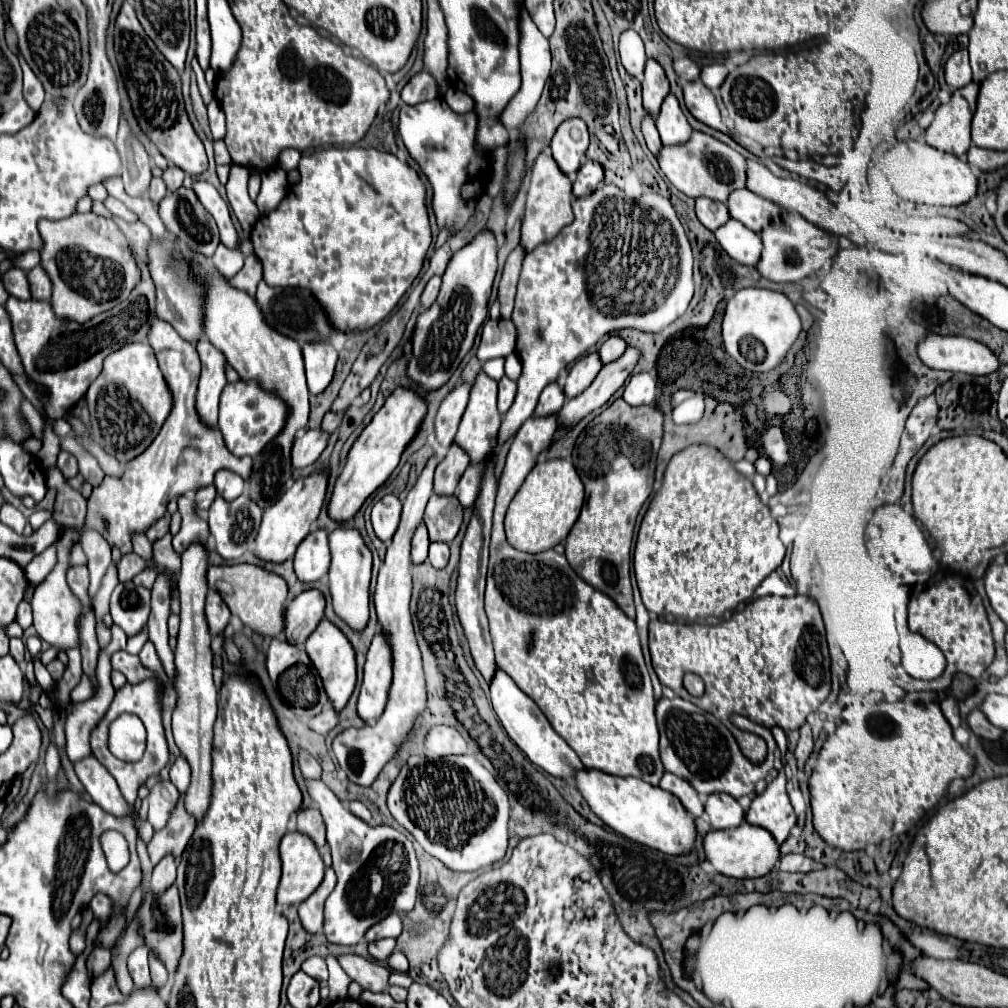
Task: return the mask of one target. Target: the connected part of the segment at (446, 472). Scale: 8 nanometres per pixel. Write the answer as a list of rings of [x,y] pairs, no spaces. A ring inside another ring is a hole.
[[[452,444],[446,458],[436,468],[434,494],[452,496],[456,492],[456,486],[458,486],[458,480],[460,480],[462,472],[468,468],[468,462],[470,460],[468,460],[466,452],[462,452],[462,448],[458,448],[456,444]]]

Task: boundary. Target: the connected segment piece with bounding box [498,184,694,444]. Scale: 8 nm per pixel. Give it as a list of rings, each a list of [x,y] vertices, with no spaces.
[[[604,184],[602,188],[594,190],[592,194],[588,196],[582,196],[582,198],[574,198],[572,200],[572,208],[574,208],[574,222],[566,228],[562,228],[558,232],[558,236],[554,236],[554,240],[550,242],[544,242],[540,246],[536,246],[526,258],[524,258],[524,266],[522,266],[522,274],[520,274],[520,282],[518,282],[518,294],[516,294],[516,306],[514,306],[514,312],[512,312],[512,320],[516,322],[516,328],[518,328],[518,346],[516,346],[516,354],[520,356],[522,360],[522,376],[518,378],[518,394],[516,394],[516,400],[514,404],[510,406],[510,410],[506,412],[504,420],[502,420],[502,426],[500,426],[500,444],[508,438],[508,436],[514,436],[514,432],[518,432],[518,428],[524,424],[524,420],[528,420],[538,404],[538,396],[540,392],[558,378],[560,370],[564,370],[568,364],[572,364],[576,358],[580,358],[582,354],[586,354],[592,346],[598,344],[598,340],[602,340],[606,334],[610,332],[616,332],[616,330],[622,330],[622,328],[636,328],[636,330],[642,330],[642,332],[662,332],[668,324],[672,324],[676,318],[680,318],[690,300],[692,300],[692,294],[694,294],[694,282],[692,282],[692,250],[690,250],[690,242],[686,238],[686,232],[676,216],[676,210],[674,206],[670,204],[670,200],[666,196],[660,196],[660,194],[642,194],[636,202],[624,202],[624,198],[618,196],[618,188],[612,186],[612,184]]]

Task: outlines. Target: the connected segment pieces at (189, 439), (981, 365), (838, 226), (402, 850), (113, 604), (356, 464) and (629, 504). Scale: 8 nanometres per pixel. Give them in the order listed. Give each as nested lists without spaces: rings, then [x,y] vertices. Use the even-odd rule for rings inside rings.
[[[154,318],[150,322],[148,342],[156,352],[158,364],[170,390],[174,392],[174,408],[166,418],[160,434],[154,442],[138,454],[134,460],[126,462],[122,476],[104,476],[104,480],[92,488],[86,510],[86,524],[82,528],[72,528],[82,534],[84,530],[96,530],[110,544],[124,554],[132,550],[132,534],[146,532],[156,520],[166,514],[166,506],[172,498],[180,498],[188,492],[196,492],[210,486],[214,474],[222,468],[240,474],[244,480],[250,476],[250,456],[234,456],[222,444],[222,434],[218,428],[210,428],[202,422],[196,412],[196,388],[200,376],[198,352],[192,344],[186,344],[176,330],[164,320]]]
[[[926,336],[918,344],[920,360],[934,370],[986,376],[1000,368],[994,352],[964,336]]]
[[[746,160],[746,188],[750,192],[754,192],[754,194],[758,194],[758,196],[762,196],[762,198],[766,198],[766,200],[770,200],[770,202],[786,208],[786,210],[794,210],[794,212],[802,214],[810,224],[826,230],[828,234],[844,236],[844,238],[848,238],[856,246],[858,244],[866,244],[866,238],[860,232],[860,228],[850,218],[842,216],[822,190],[818,190],[818,188],[814,188],[810,184],[804,184],[804,182],[794,180],[794,178],[778,178],[762,162]]]
[[[306,778],[306,790],[324,818],[328,844],[332,848],[332,868],[338,876],[336,888],[324,908],[324,934],[332,944],[354,946],[364,938],[366,928],[382,920],[382,916],[414,908],[420,882],[414,846],[402,832],[390,826],[372,828],[356,818],[322,780]]]
[[[134,582],[118,584],[110,598],[110,616],[126,636],[136,636],[150,616],[150,590]]]
[[[396,388],[384,402],[384,406],[374,414],[372,422],[360,432],[360,436],[354,440],[346,464],[342,466],[332,496],[328,500],[328,516],[336,522],[345,523],[355,516],[364,504],[364,500],[380,488],[388,476],[394,472],[394,468],[400,462],[400,456],[408,442],[416,436],[420,422],[426,416],[426,404],[424,400],[414,394],[408,388]]]
[[[618,398],[580,432],[572,452],[572,462],[586,486],[586,508],[582,508],[578,522],[566,538],[566,560],[584,582],[610,594],[610,598],[631,619],[636,616],[628,572],[633,530],[640,508],[652,492],[656,454],[662,442],[662,424],[664,416],[658,408],[634,408]],[[604,564],[612,564],[616,568],[616,584],[604,582]]]

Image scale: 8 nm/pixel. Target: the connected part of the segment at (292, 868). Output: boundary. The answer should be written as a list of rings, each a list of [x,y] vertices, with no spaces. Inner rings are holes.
[[[288,832],[282,838],[280,856],[282,856],[282,880],[278,886],[278,908],[284,910],[290,904],[300,904],[320,886],[320,882],[324,880],[324,862],[312,838],[302,832]]]

